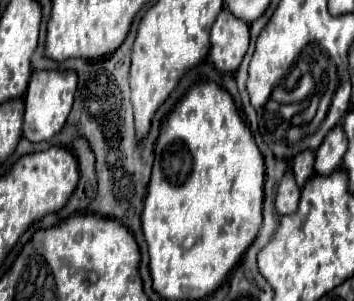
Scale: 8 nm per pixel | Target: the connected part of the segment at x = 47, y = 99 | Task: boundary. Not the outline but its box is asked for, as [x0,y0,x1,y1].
[23,70,79,142]

